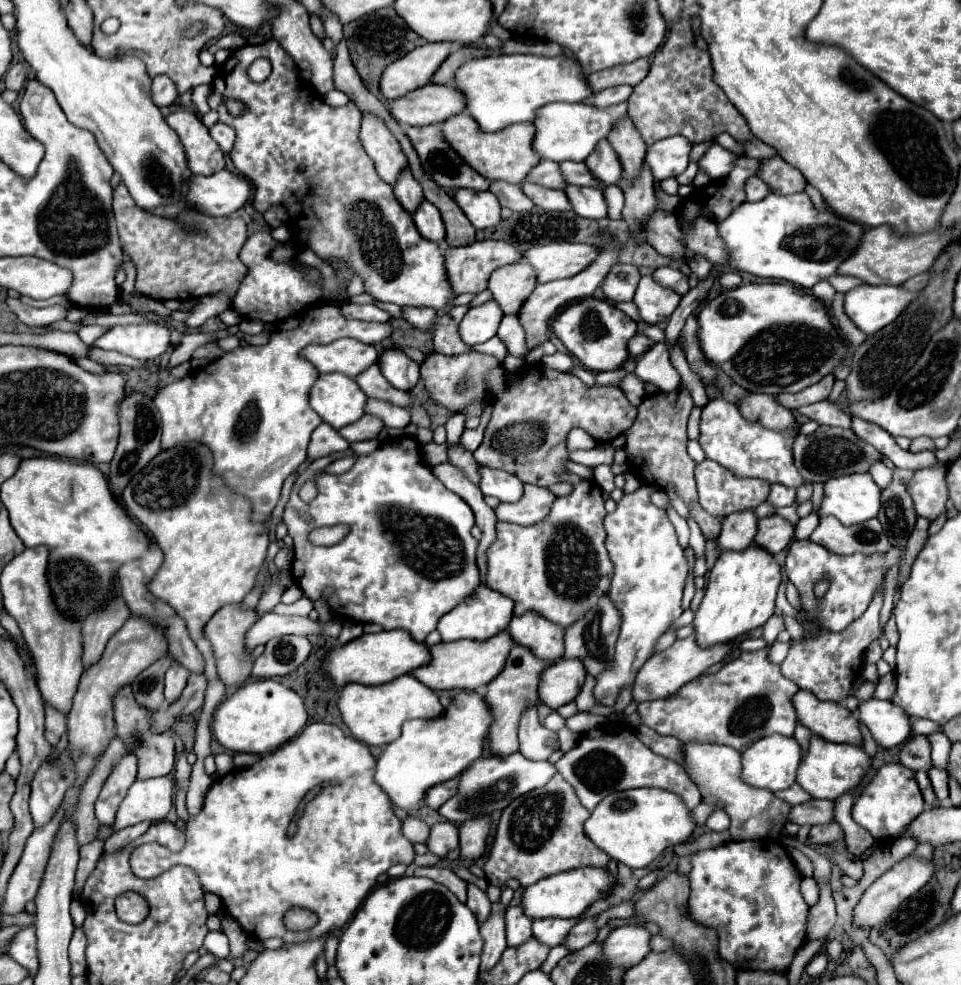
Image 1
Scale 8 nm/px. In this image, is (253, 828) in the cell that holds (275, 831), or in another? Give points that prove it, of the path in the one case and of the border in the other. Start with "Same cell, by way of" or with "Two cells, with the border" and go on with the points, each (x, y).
Same cell, by way of (264, 831)

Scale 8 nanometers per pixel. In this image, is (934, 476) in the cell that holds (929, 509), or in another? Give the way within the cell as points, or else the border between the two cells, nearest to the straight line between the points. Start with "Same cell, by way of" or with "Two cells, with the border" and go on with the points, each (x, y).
Same cell, by way of (928, 493)

